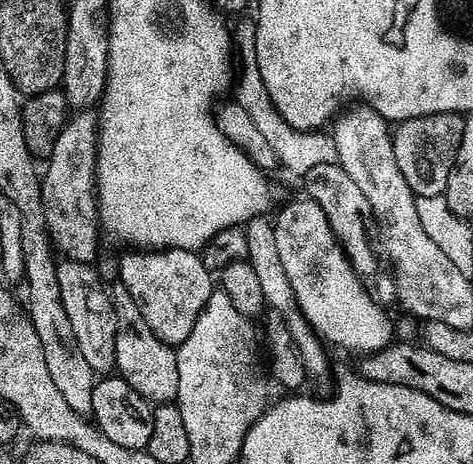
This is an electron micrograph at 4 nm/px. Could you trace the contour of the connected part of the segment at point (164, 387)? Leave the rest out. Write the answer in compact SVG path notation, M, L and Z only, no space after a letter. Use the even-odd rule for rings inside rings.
M116 282L109 294L115 304L115 320L117 321L117 341L115 342L115 366L117 375L123 378L147 400L151 405L175 403L177 400L177 357L176 348L163 343L145 325L145 317L141 317L141 309L137 309L137 301L127 292L127 287Z

